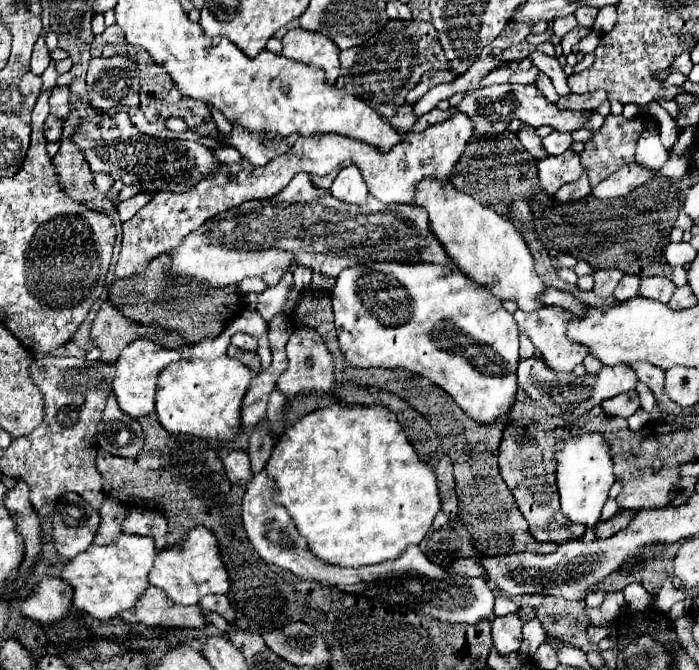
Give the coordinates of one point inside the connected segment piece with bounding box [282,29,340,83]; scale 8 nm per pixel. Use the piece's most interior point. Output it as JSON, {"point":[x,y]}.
{"point":[311,48]}

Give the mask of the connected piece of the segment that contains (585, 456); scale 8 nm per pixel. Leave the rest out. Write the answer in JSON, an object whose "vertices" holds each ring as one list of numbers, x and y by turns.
{"vertices":[[576,433,570,437,560,435,556,461,558,461,556,477,558,477,562,513,574,523,594,527,602,517,602,507,614,483,610,447,606,445,604,437,598,433]]}

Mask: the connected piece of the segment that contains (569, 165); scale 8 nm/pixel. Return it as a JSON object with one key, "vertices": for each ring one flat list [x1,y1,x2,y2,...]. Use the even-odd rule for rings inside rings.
{"vertices":[[568,149,562,155,546,157,538,161,538,179,546,195,554,195,564,183,574,181,584,173,586,171,580,163,580,155,574,153,572,149]]}

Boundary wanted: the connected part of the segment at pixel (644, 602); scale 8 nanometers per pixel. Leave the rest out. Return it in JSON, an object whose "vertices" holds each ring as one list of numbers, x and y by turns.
{"vertices":[[628,585,624,589,624,595,626,595,626,603,628,607,636,609,636,611,642,611,646,609,648,605,652,605,652,597,640,587,640,585]]}

